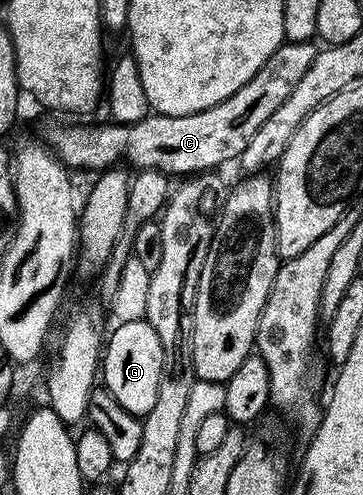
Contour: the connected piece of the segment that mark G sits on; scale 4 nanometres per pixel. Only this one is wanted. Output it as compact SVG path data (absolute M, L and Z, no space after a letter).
M121 321L114 326L111 338L105 341L101 353L101 381L108 393L137 418L144 418L157 403L157 387L161 384L163 348L157 331L146 321Z

